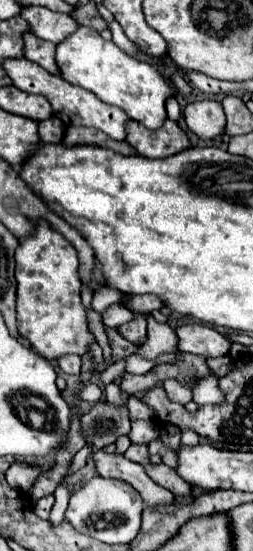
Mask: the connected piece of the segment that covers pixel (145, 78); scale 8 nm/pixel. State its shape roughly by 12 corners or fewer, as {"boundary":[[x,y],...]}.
{"boundary":[[81,26],[57,46],[67,82],[157,130],[177,94],[151,64]]}

